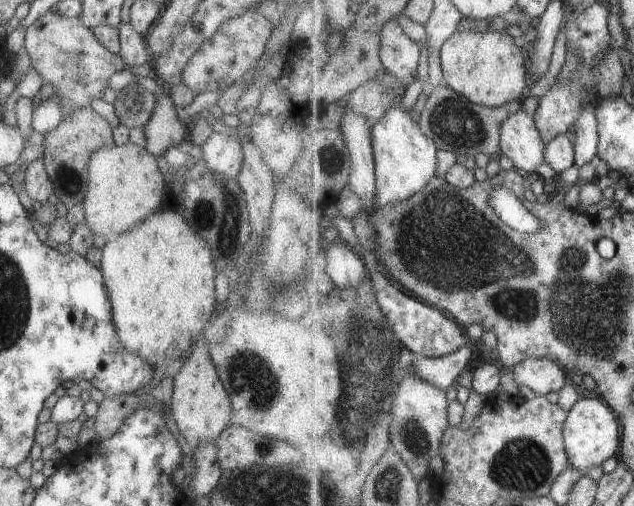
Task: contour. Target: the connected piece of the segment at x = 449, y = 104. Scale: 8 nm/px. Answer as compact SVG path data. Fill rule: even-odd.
M445 82L429 89L428 99L419 116L422 129L438 144L439 149L466 156L501 153L501 129L506 119L522 109L522 101L505 103L500 107L484 107L454 91Z

